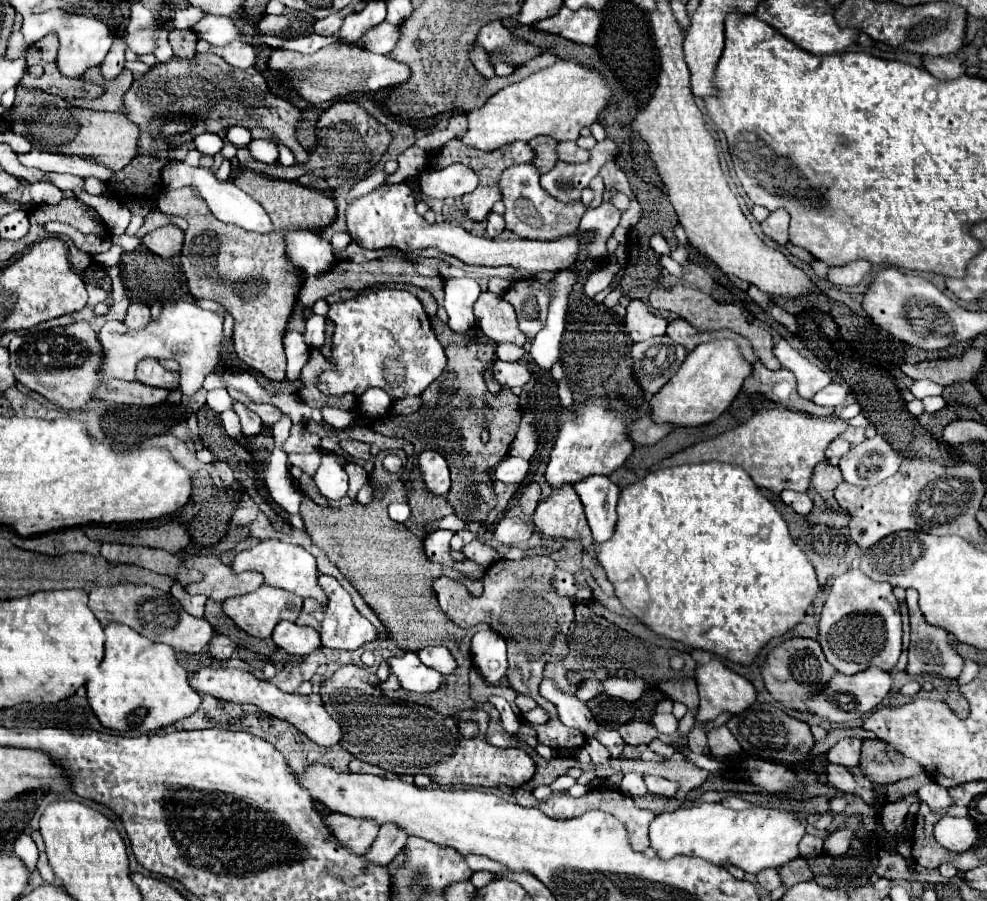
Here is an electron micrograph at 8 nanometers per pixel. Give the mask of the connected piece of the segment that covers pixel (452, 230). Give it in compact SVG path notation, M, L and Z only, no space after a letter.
M406 183L398 185L382 185L374 189L372 193L360 197L358 201L350 203L346 209L346 221L348 221L348 233L352 235L352 241L356 241L364 249L426 249L426 247L438 247L448 255L458 257L460 261L468 265L486 265L486 267L500 267L510 265L516 269L518 277L532 277L538 271L560 271L570 267L574 261L578 261L578 255L582 253L584 245L576 239L576 235L562 237L556 241L528 241L528 239L488 239L488 237L474 237L460 223L434 223L428 225L424 217L416 213L416 197L414 191Z

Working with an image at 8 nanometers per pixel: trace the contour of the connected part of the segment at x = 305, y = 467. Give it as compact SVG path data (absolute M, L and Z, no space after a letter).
M316 451L316 453L306 453L306 455L296 455L296 453L292 453L292 455L288 455L288 461L290 461L294 467L302 469L306 475L314 477L316 469L320 467L320 453L318 453L318 451Z

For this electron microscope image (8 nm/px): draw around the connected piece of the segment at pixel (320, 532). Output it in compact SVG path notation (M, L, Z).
M376 493L370 505L350 503L338 509L320 507L312 499L304 499L302 503L302 519L306 523L306 531L320 547L328 559L340 569L340 573L354 585L354 589L362 595L368 607L380 617L386 625L390 639L402 651L418 653L422 647L428 647L434 639L440 639L440 645L448 647L452 657L456 659L458 667L446 679L446 689L438 689L436 693L408 693L404 689L386 693L390 699L402 699L410 703L418 703L424 707L432 707L442 715L458 715L460 711L472 711L476 705L468 697L468 671L472 667L470 649L464 647L468 641L460 641L460 627L450 623L450 619L440 609L436 595L432 591L434 577L450 575L460 577L456 571L446 569L438 563L432 563L422 547L422 539L410 533L404 525L392 521L388 517L388 493Z

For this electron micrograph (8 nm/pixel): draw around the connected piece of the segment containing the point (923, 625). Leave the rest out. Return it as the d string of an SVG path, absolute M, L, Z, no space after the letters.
M916 589L906 591L906 603L908 603L908 613L910 613L910 627L912 627L912 637L910 637L910 649L908 649L908 665L906 673L914 677L940 677L940 679L958 679L964 667L964 659L952 651L948 645L948 633L940 627L932 627L930 623L924 621L920 609L918 609L918 593Z

